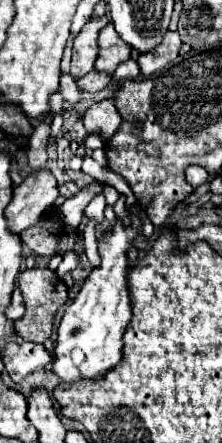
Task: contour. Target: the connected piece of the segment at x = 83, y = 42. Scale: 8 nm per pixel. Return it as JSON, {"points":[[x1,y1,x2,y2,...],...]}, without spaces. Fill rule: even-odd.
{"points":[[94,17,90,19,80,35,74,39,74,47,72,47,72,71,70,75,74,79,84,77,86,73,90,73,94,69,94,61,98,57,98,33,100,29,108,23,108,17]]}

